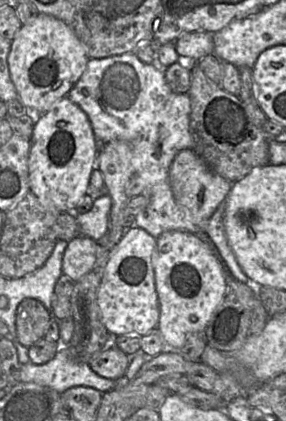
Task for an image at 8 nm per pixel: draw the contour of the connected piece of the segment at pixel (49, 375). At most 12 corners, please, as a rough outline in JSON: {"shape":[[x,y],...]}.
{"shape":[[61,346],[45,364],[21,364],[21,381],[60,394],[76,386],[105,393],[120,383],[73,360]]}

